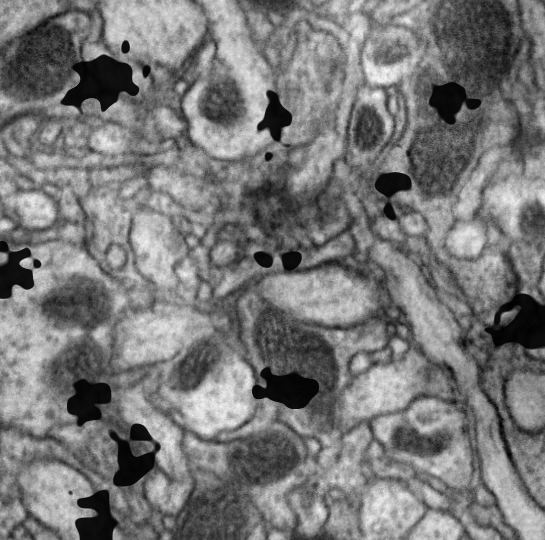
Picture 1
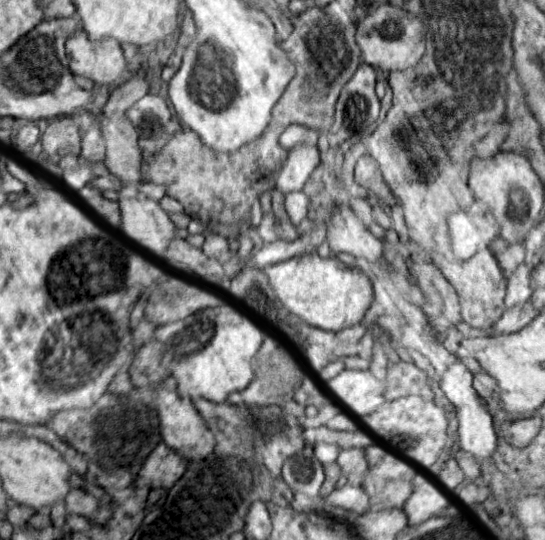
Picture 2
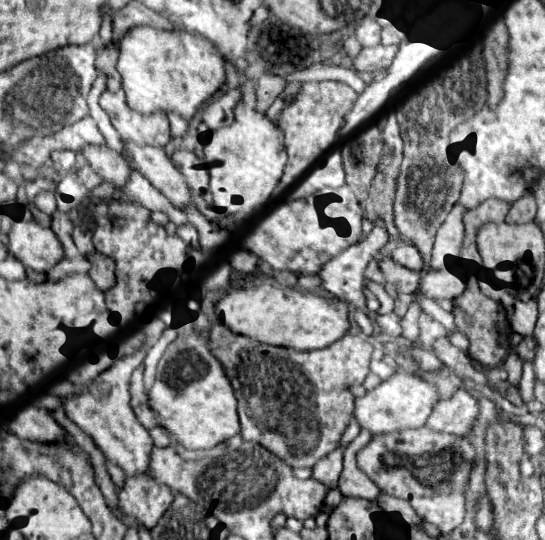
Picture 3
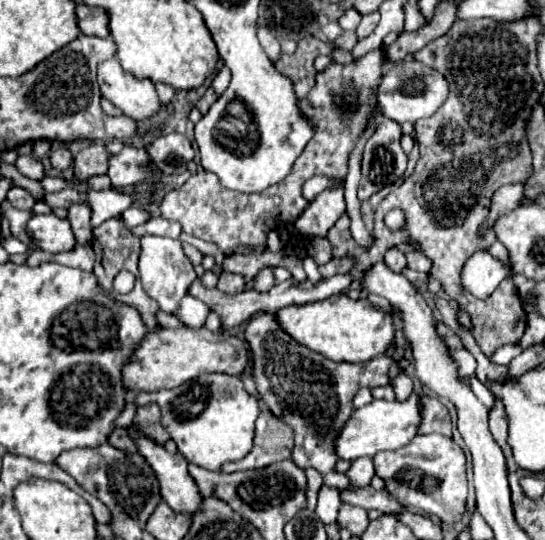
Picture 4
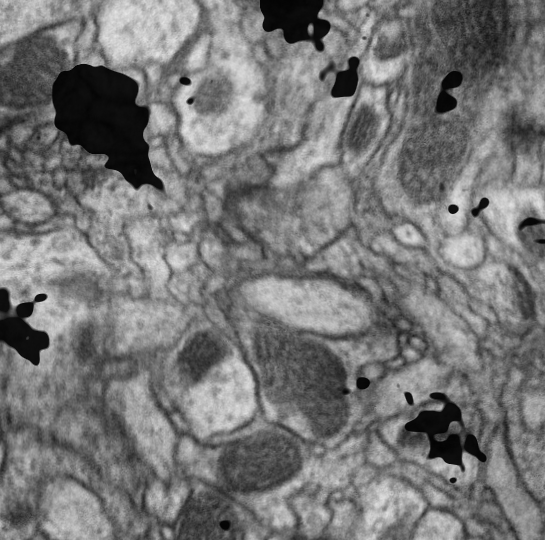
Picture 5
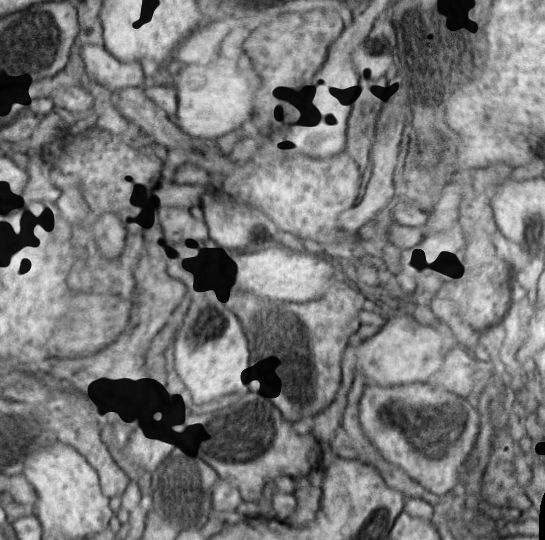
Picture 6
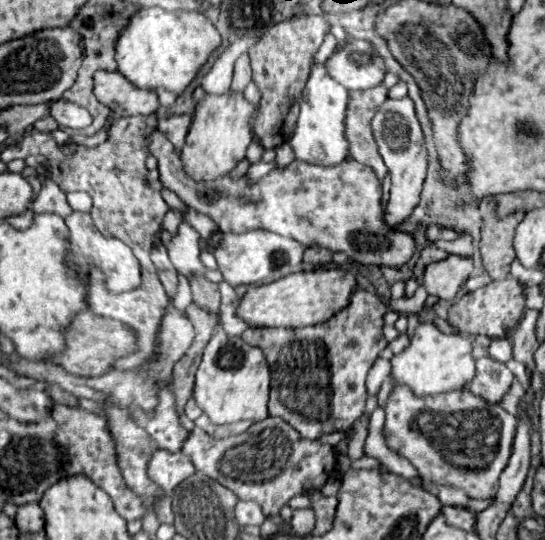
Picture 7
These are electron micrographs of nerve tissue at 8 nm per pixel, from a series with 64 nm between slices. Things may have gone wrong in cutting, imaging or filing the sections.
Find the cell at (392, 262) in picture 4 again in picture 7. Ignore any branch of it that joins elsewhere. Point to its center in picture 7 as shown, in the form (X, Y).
(431, 255)

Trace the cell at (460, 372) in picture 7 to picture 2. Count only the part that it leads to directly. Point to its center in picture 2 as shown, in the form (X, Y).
(356, 394)

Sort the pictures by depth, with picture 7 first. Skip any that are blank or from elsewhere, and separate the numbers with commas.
7, 6, 3, 5, 1, 4, 2

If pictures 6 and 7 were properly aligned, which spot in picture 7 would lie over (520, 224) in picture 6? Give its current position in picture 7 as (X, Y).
(536, 247)

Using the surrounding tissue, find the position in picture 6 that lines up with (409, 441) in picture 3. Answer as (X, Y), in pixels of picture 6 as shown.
(402, 399)

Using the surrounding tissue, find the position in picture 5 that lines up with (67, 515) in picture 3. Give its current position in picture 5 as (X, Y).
(97, 518)

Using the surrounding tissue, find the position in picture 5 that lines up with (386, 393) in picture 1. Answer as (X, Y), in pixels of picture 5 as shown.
(395, 400)

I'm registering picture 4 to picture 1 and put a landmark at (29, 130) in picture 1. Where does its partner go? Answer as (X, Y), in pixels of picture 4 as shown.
(42, 153)

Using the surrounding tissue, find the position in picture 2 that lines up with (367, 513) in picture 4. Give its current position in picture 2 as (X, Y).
(367, 451)

